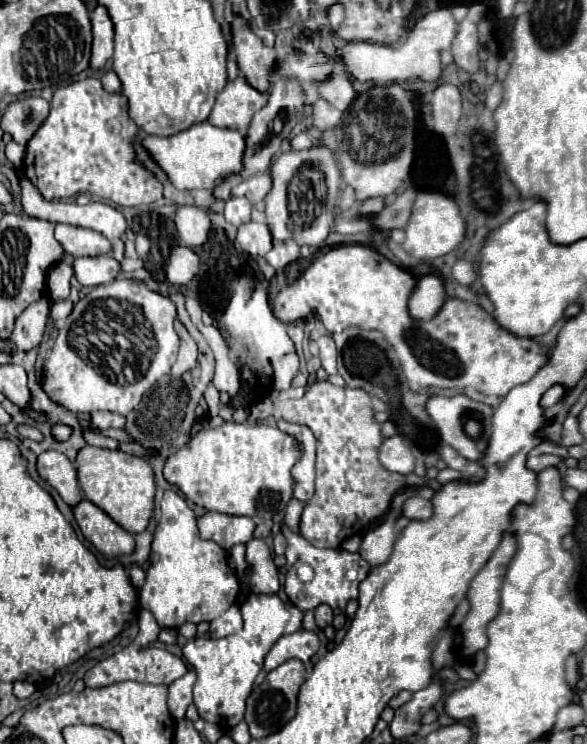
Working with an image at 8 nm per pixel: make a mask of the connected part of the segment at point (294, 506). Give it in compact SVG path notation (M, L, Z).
M292 498L292 500L288 502L288 506L286 506L286 518L284 518L284 522L286 522L294 532L296 532L296 526L298 526L298 522L300 522L302 508L304 508L304 504L302 504L300 500L296 500L296 498Z

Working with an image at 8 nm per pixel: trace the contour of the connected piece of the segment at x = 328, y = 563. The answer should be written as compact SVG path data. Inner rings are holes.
M282 524L282 534L286 538L286 584L284 590L288 594L288 598L302 610L314 610L320 604L328 604L332 608L340 608L344 610L348 600L358 598L358 584L368 576L370 564L360 556L360 554L352 554L346 550L332 550L332 548L316 548L312 546L308 540L300 538L298 534L294 534L286 524ZM300 564L308 564L314 570L314 578L310 582L300 582L296 576L296 570Z

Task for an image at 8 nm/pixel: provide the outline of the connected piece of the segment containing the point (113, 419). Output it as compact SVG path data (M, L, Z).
M94 412L90 414L90 420L96 428L104 430L104 428L124 428L124 418L120 414L112 414L112 412Z

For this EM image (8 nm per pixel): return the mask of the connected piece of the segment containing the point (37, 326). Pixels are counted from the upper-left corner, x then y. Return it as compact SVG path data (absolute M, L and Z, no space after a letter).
M40 298L36 302L32 302L16 318L16 326L14 326L10 338L18 350L32 350L40 344L46 322L48 322L48 312L50 312L50 300Z

